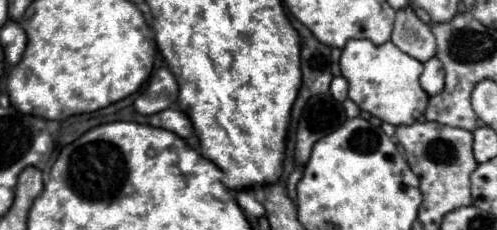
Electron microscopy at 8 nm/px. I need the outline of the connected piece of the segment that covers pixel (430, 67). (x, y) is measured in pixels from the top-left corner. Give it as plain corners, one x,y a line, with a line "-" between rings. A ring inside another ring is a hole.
431,58
425,62
425,70
421,74
421,86
429,96
435,96
445,86
445,74
443,66
437,58

